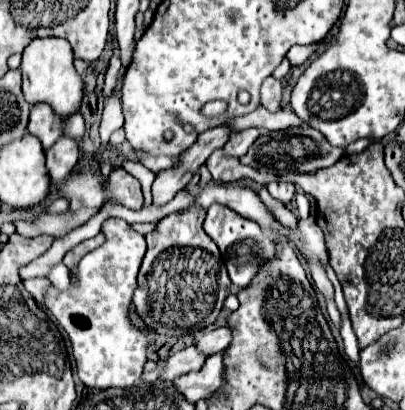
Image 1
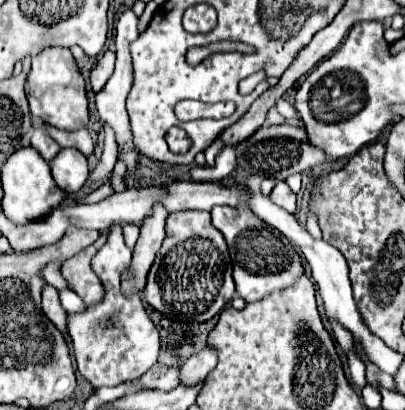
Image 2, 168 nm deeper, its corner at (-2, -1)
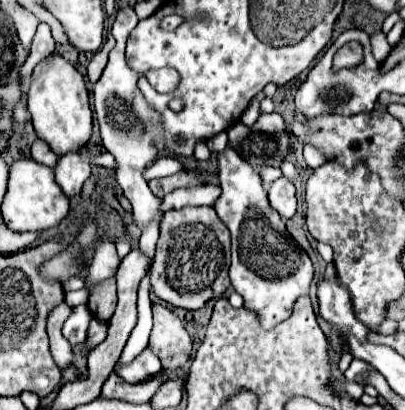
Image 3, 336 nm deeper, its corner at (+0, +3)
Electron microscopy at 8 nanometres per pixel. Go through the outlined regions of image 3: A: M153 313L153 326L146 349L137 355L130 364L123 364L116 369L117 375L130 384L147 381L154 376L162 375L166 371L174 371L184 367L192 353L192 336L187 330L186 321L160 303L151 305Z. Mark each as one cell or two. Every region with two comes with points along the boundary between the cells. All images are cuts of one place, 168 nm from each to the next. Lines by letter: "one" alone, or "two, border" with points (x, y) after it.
A: two, border (147, 348), (160, 361), (163, 372)

